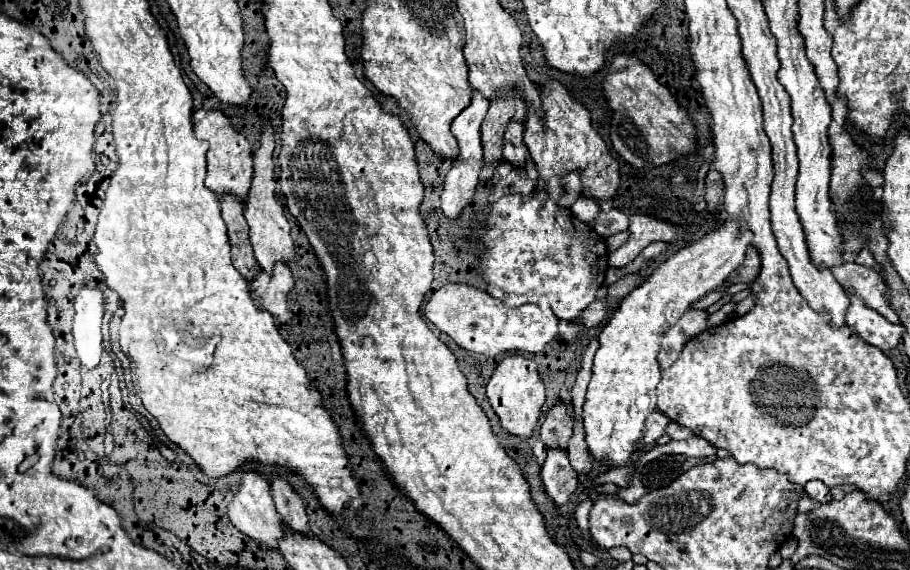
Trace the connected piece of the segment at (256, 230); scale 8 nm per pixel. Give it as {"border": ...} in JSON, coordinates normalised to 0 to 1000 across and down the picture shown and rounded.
{"border":[[[289,207],[289,232],[285,242],[285,260],[278,267],[278,291],[280,291],[280,305],[276,316],[276,333],[274,344],[269,351],[269,386],[274,393],[274,421],[278,428],[280,439],[280,453],[285,460],[285,467],[293,477],[298,477],[298,470],[304,460],[318,460],[324,446],[322,439],[322,421],[318,414],[318,389],[313,382],[313,368],[311,361],[304,354],[302,347],[302,319],[300,319],[300,221],[296,218],[293,207]]]}

